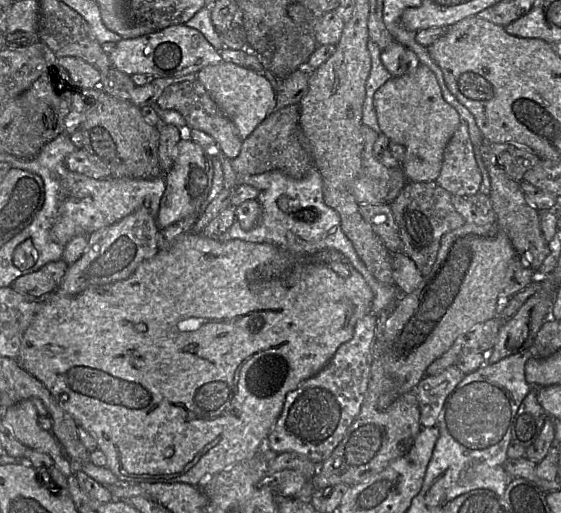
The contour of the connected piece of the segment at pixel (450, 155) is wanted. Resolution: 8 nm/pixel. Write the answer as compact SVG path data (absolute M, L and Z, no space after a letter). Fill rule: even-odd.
M461 122L444 151L440 175L435 180L453 195L474 195L480 190L481 171L468 125Z

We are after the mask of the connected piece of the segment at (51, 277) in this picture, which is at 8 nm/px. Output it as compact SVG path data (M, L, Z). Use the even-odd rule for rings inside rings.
M63 259L49 262L32 273L18 277L11 287L26 296L45 298L58 291L67 269Z

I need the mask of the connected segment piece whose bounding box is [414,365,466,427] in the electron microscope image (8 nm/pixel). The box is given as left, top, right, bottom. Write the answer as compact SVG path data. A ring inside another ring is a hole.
M454 365L433 376L425 375L414 393L420 409L422 427L437 426L442 407L448 395L466 375Z

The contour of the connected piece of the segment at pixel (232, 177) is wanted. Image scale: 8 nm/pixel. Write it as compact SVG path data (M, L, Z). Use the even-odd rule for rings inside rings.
M221 156L224 176L224 189L235 189L240 185L250 185L259 190L257 197L262 213L259 224L250 230L244 230L239 221L235 221L218 240L240 239L253 243L268 243L297 254L314 253L326 249L341 252L351 265L358 270L373 292L371 312L377 317L382 310L393 307L401 297L398 288L392 284L378 281L368 271L355 251L353 243L340 227L337 211L327 206L323 199L323 179L314 167L303 179L293 179L279 170L272 170L257 175L239 175L231 165L231 160Z

